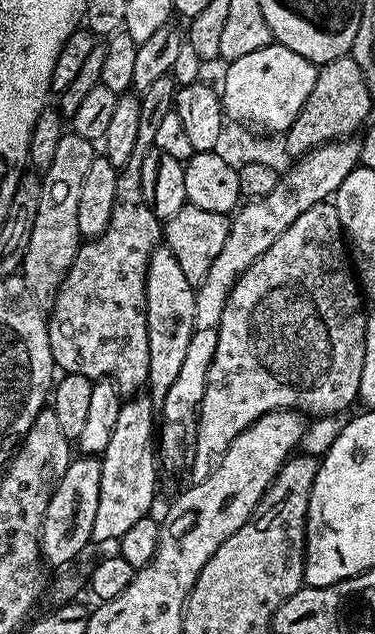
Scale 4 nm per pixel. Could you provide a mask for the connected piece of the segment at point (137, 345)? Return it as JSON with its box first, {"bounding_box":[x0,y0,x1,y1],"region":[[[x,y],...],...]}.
{"bounding_box":[48,76,175,396],"region":[[[167,76],[155,80],[147,90],[141,91],[140,128],[136,135],[136,148],[132,148],[132,157],[119,173],[112,220],[108,220],[108,228],[104,228],[99,238],[91,238],[79,245],[76,256],[52,299],[54,311],[49,311],[48,314],[48,340],[55,367],[59,371],[79,374],[91,380],[113,380],[119,395],[122,396],[133,395],[137,386],[145,387],[149,376],[146,273],[150,254],[155,246],[159,245],[164,226],[144,200],[140,168],[144,156],[154,145],[160,120],[164,120],[164,116],[171,113],[175,89],[173,77]]]}

